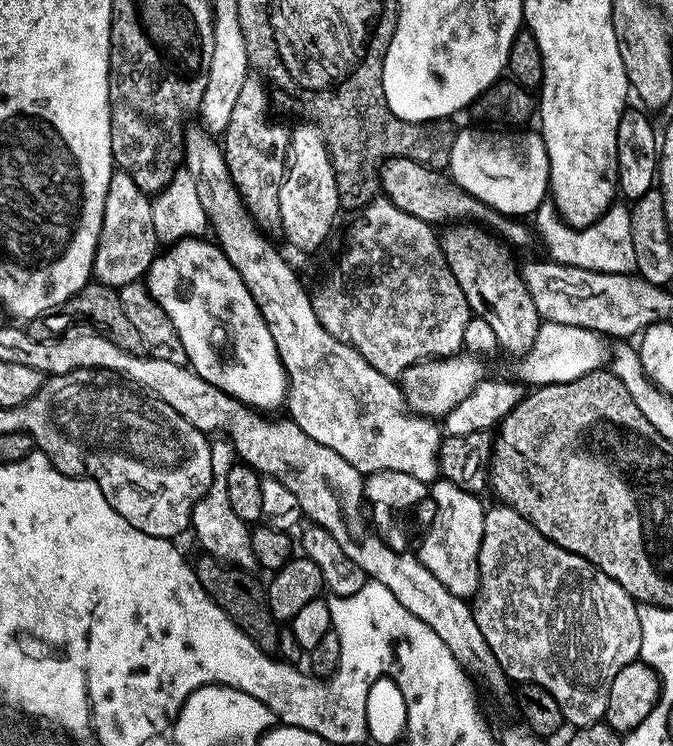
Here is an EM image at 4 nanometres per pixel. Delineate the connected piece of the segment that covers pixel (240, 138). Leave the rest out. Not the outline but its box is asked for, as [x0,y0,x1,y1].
[222,74,289,233]

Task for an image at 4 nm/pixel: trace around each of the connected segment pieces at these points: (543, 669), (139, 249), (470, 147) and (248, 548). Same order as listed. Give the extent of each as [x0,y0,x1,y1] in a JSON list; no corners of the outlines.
[[471,503,642,728],[92,171,157,290],[448,126,550,217],[191,438,257,570]]

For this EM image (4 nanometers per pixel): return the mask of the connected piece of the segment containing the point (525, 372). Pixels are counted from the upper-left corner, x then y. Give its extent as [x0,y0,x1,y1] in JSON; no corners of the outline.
[519,323,610,386]

